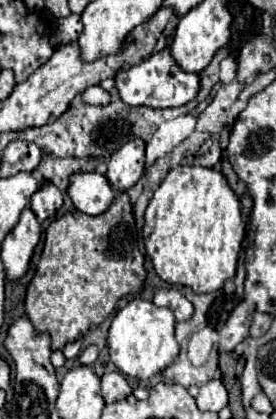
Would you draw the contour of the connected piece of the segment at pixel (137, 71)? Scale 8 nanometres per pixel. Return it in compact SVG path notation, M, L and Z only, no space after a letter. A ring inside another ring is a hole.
M167 45L163 51L143 59L139 65L121 69L115 75L115 87L117 87L121 101L125 101L125 105L131 105L131 107L145 105L145 107L155 107L155 109L167 109L167 107L181 107L193 101L201 89L201 77L199 73L183 71L173 59L171 47Z

